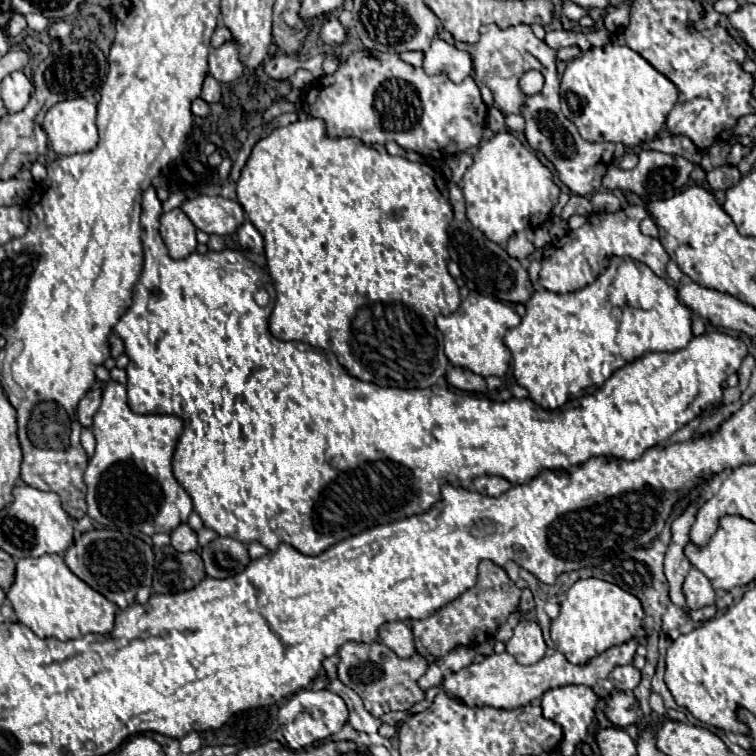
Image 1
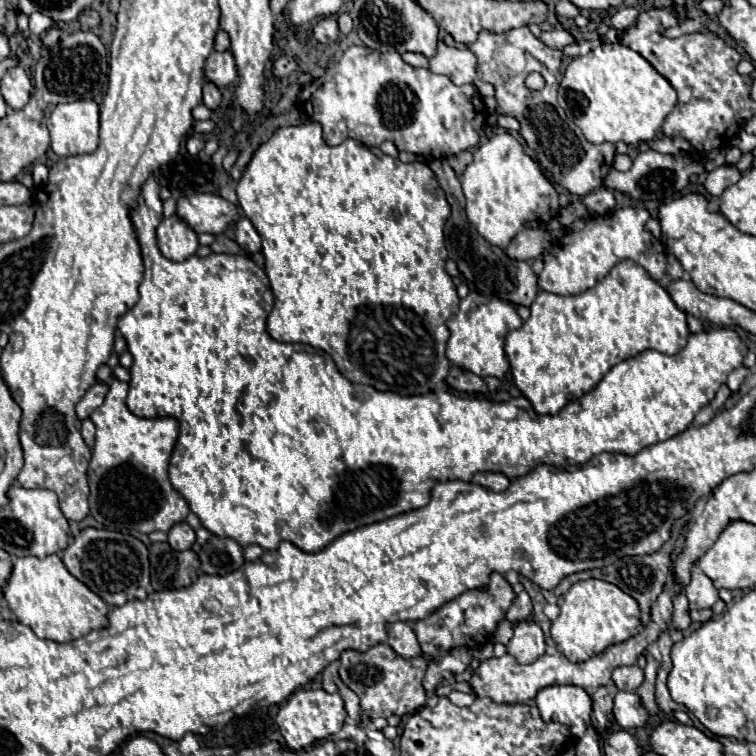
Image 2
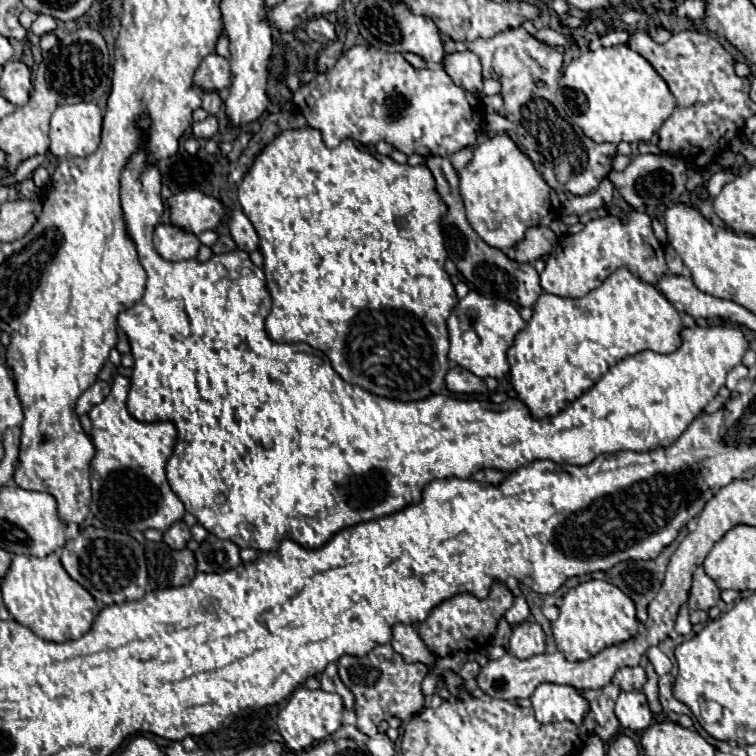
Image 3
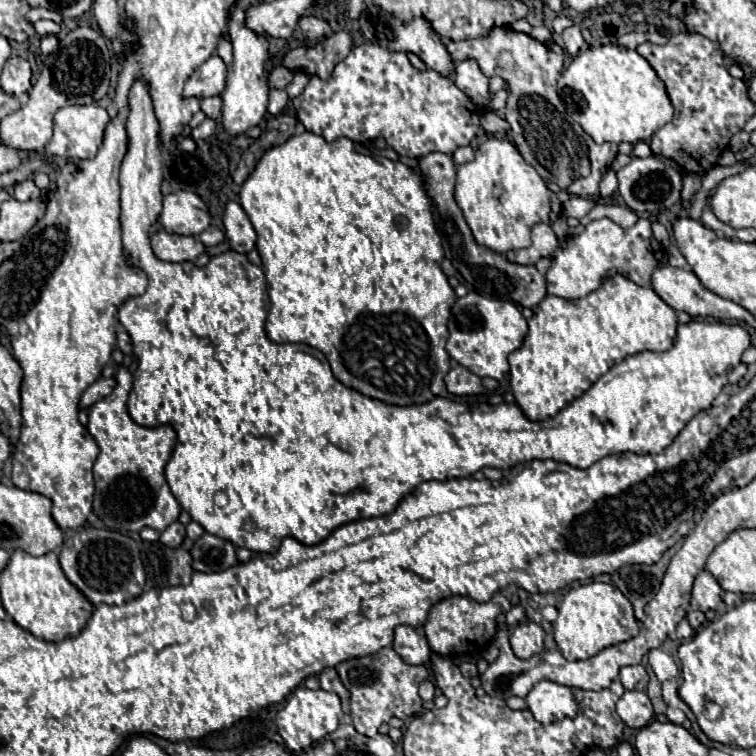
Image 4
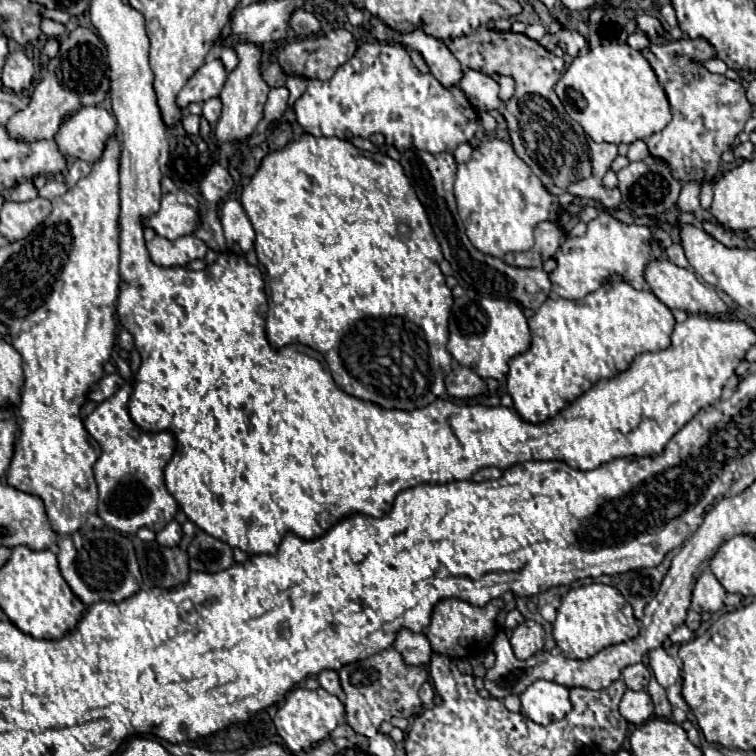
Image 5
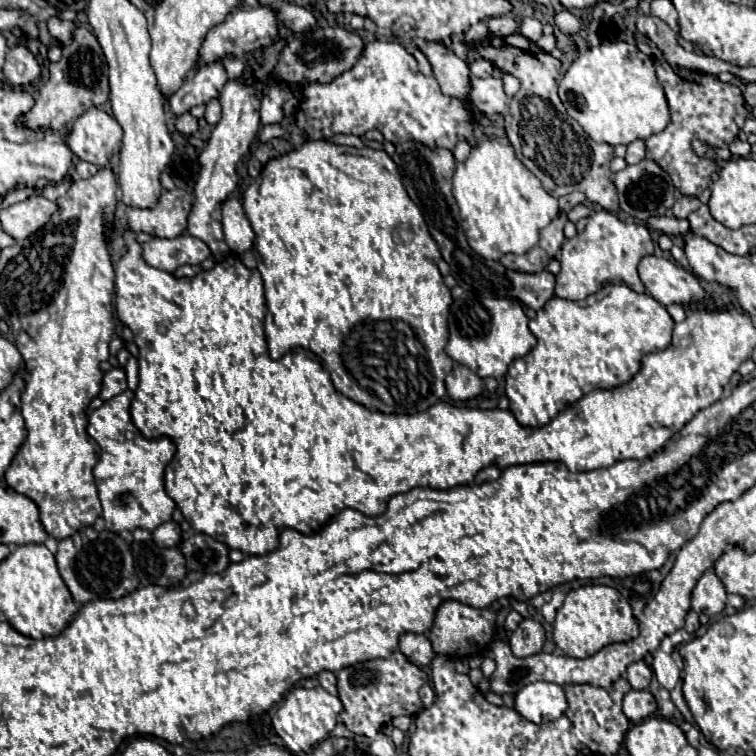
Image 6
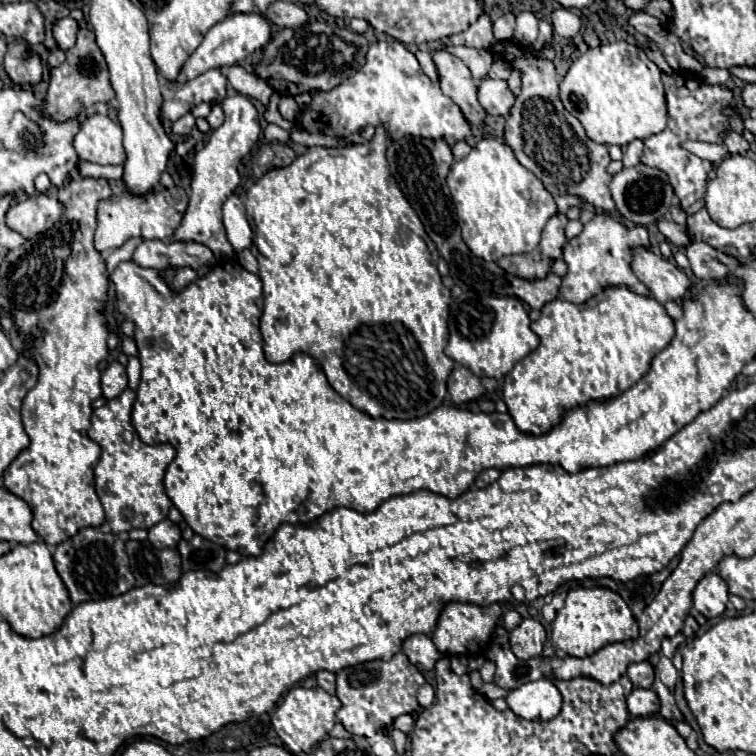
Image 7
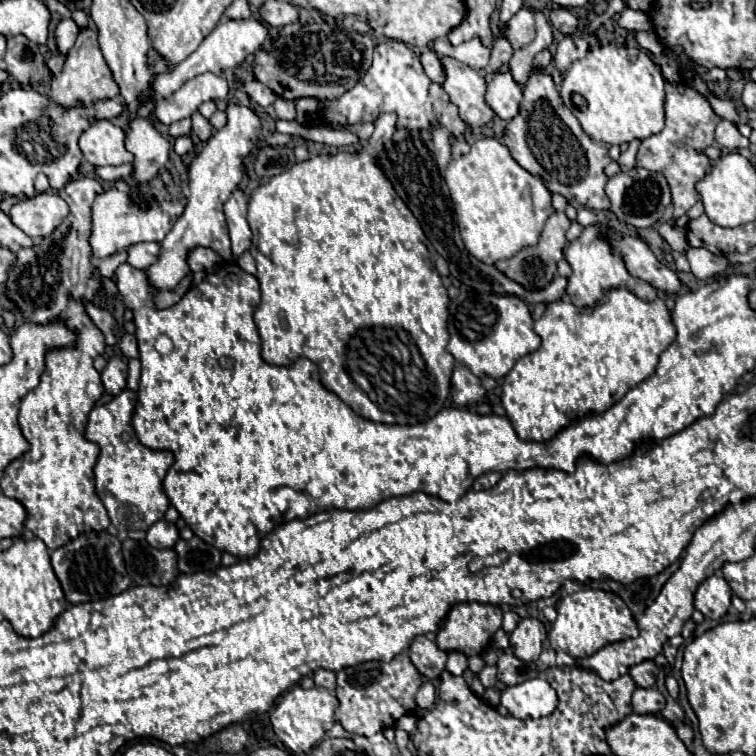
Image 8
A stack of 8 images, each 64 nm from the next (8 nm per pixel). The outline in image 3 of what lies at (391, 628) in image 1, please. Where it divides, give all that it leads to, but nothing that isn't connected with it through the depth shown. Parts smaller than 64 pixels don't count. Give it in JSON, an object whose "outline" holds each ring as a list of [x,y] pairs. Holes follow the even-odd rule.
{"outline":[[[394,624],[392,626],[392,648],[408,662],[422,662],[426,666],[434,664],[432,652],[424,648],[424,642],[420,640],[418,632],[410,624]]]}

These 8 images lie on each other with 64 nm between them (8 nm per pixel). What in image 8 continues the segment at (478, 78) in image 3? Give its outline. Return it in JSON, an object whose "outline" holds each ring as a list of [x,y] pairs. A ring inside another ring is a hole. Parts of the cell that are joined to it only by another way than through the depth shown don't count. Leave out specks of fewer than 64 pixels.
{"outline":[[[498,74],[486,86],[486,104],[496,112],[496,116],[510,120],[516,116],[520,102],[520,86],[514,82],[512,74]]]}

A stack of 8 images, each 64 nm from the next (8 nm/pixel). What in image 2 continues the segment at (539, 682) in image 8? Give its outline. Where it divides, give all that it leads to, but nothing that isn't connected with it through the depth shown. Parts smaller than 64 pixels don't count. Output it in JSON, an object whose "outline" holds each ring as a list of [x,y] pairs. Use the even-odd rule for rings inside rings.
{"outline":[[[548,686],[538,692],[536,706],[544,722],[568,726],[574,740],[582,738],[590,726],[592,698],[580,686]]]}

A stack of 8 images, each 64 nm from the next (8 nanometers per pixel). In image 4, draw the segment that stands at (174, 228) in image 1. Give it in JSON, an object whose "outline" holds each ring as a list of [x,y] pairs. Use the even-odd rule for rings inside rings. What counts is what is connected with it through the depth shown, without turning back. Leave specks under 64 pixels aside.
{"outline":[[[158,230],[152,236],[152,250],[160,260],[186,262],[186,260],[196,260],[206,248],[194,236],[180,236],[180,234],[170,234],[166,230]]]}

